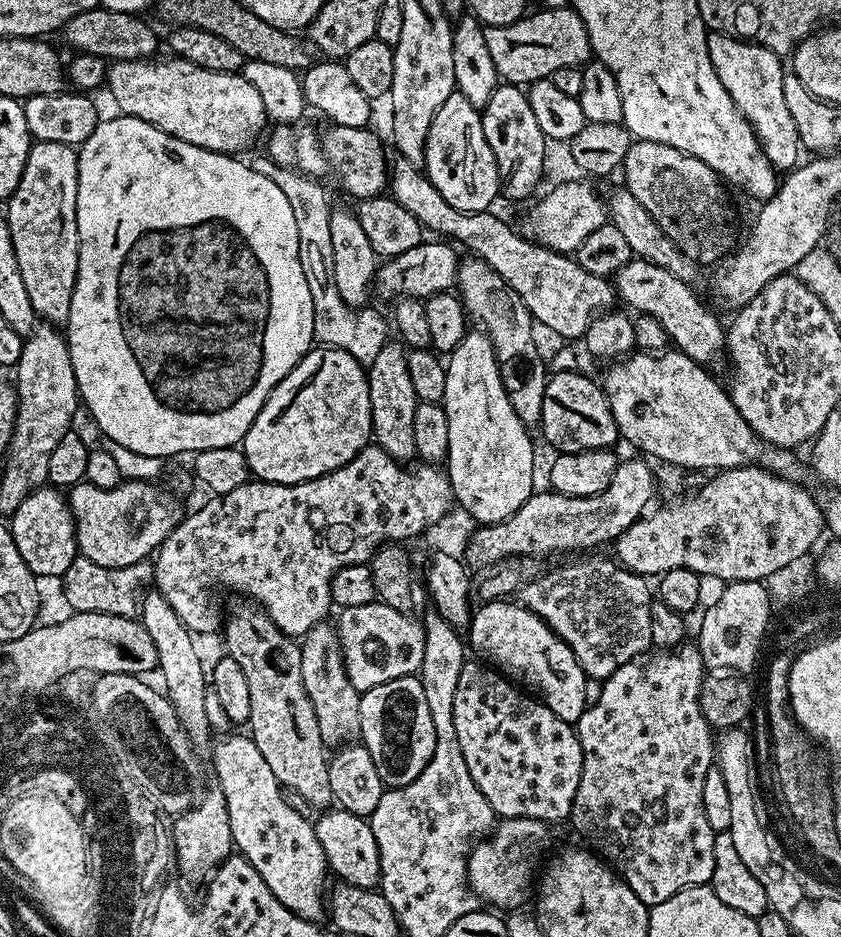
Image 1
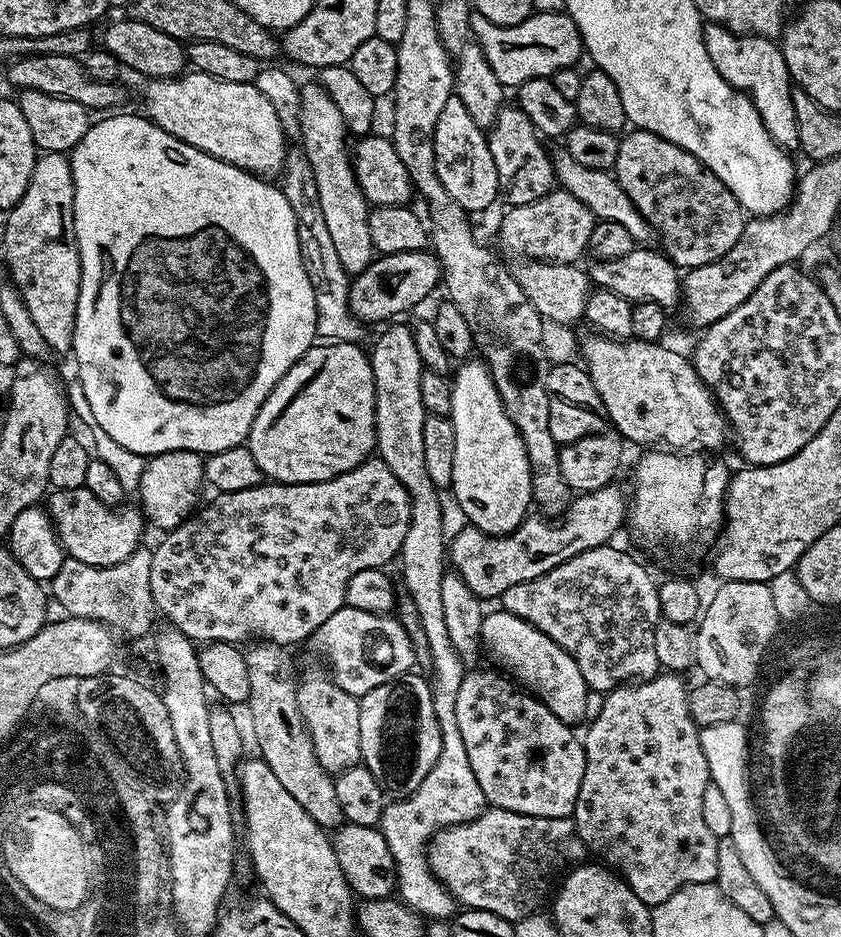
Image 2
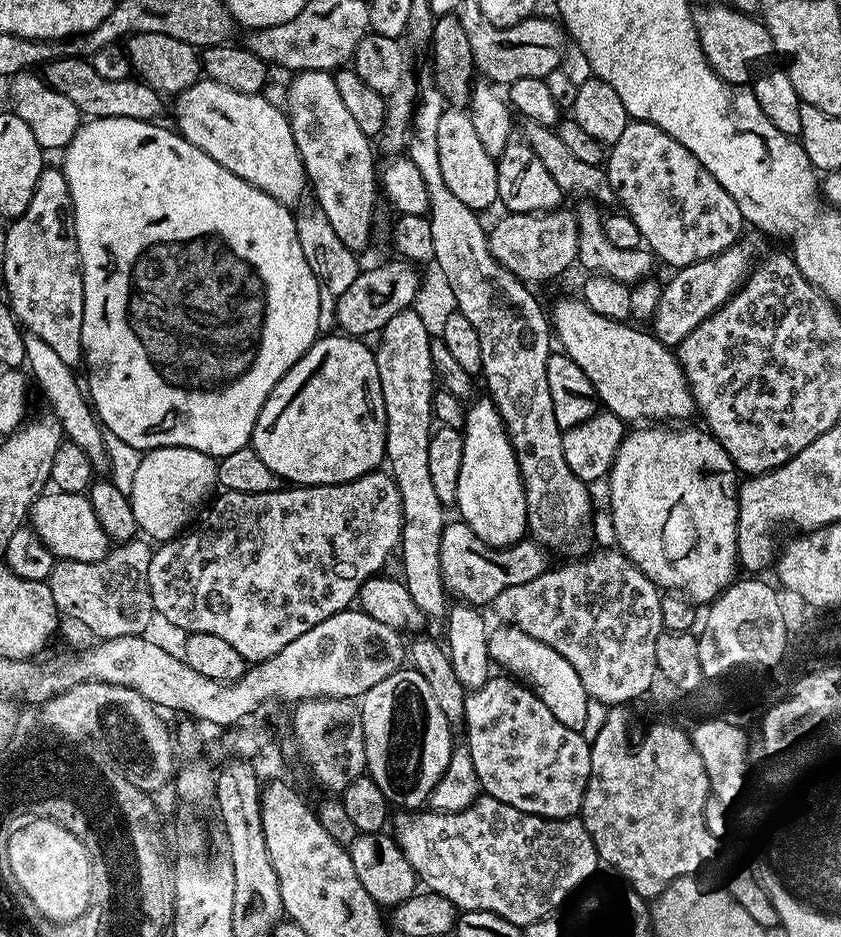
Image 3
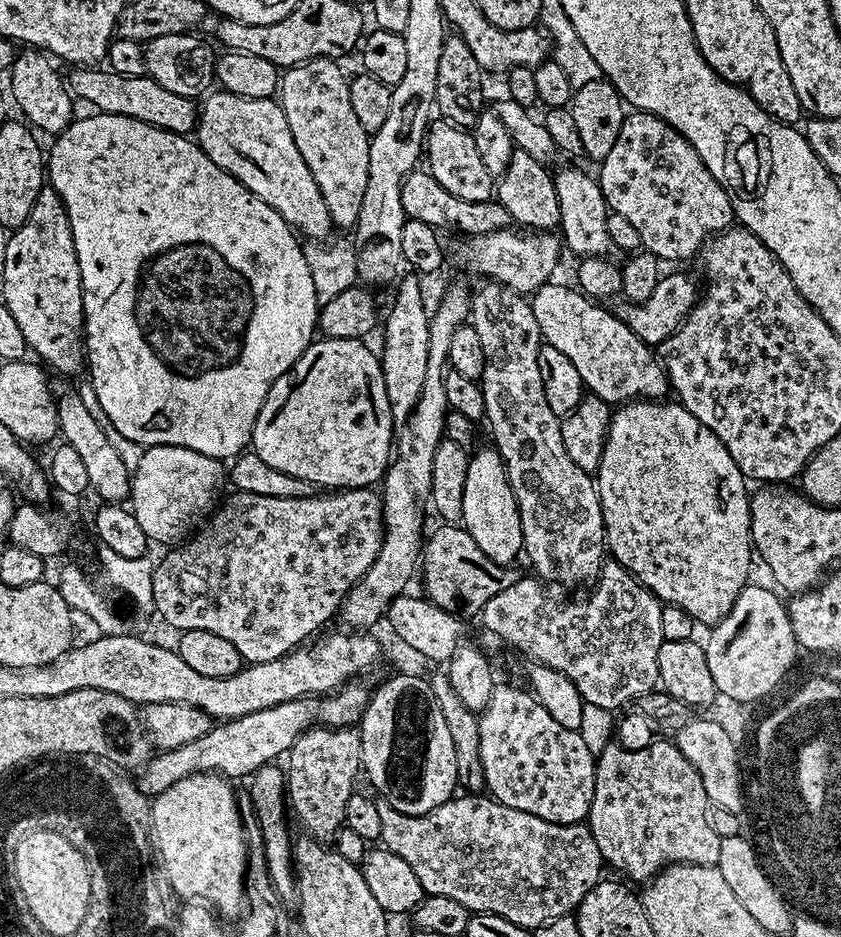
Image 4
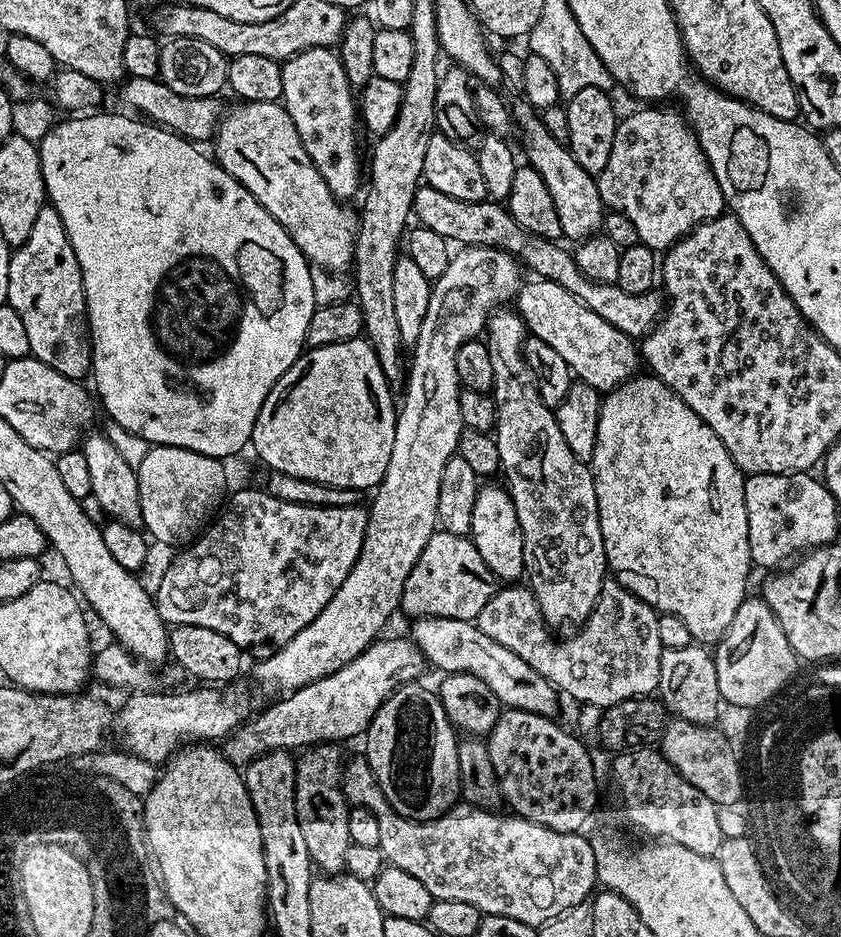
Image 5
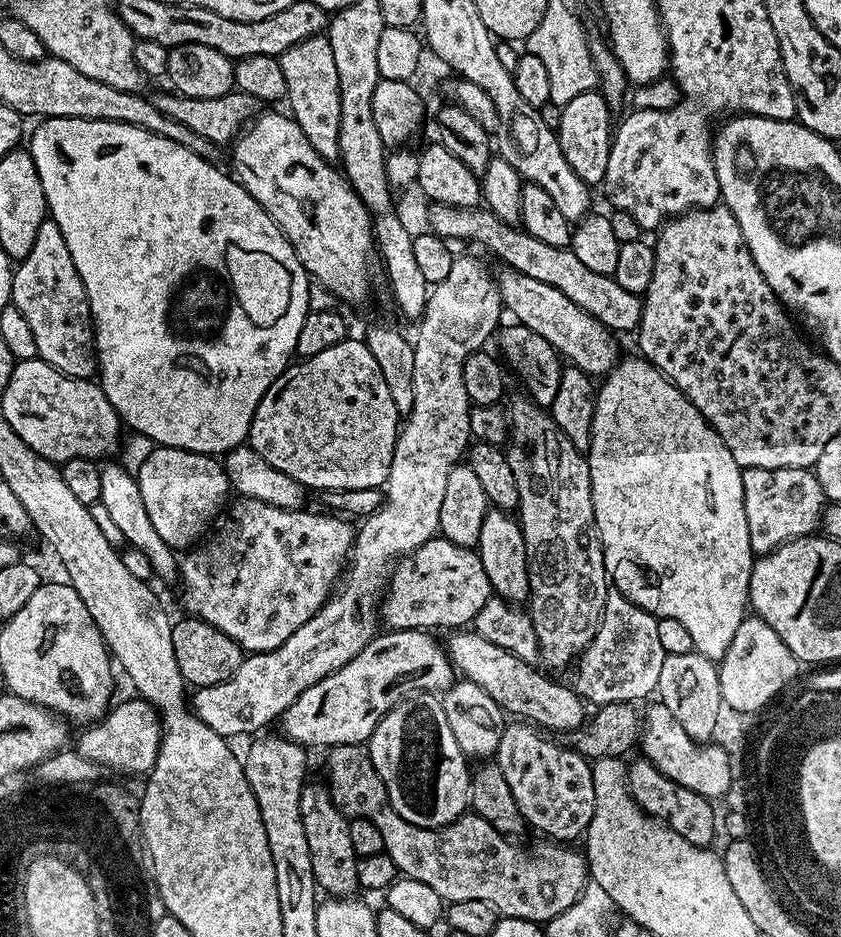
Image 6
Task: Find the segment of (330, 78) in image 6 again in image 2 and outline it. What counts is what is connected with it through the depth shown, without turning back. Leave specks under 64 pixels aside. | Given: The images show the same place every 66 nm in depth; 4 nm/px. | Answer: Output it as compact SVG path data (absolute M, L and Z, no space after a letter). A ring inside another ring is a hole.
M318 82L303 85L300 88L299 147L308 159L308 165L314 170L318 202L322 202L322 214L326 217L326 227L330 230L330 239L338 253L338 262L342 262L349 277L353 277L366 270L366 266L374 258L374 249L370 242L368 225L370 205L362 194L356 180L356 170L352 167L349 136L338 106L334 106L334 98L330 98L330 94L326 94L326 90Z

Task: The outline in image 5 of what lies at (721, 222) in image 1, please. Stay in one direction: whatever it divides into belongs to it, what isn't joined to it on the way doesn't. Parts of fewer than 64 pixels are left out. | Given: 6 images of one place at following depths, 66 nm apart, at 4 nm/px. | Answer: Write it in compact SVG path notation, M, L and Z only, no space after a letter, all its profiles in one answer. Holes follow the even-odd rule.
M679 111L656 112L653 116L628 116L619 121L614 134L614 146L606 162L606 170L596 177L598 194L605 209L630 218L638 232L639 243L645 244L657 254L672 248L687 232L700 224L725 215L724 195L718 186L718 178L704 157L696 133Z

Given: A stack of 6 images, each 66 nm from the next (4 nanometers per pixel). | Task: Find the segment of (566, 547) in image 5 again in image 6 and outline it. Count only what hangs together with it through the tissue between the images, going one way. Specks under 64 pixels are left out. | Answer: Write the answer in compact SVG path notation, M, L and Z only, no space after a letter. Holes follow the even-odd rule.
M521 398L512 404L510 439L506 451L510 470L514 470L514 482L518 482L518 519L526 542L528 567L526 611L532 617L534 634L540 647L540 660L545 669L564 668L568 663L569 667L580 653L586 651L598 634L600 619L610 591L608 571L604 565L604 551L594 522L588 462L572 445L570 438L562 434L554 418L527 398Z

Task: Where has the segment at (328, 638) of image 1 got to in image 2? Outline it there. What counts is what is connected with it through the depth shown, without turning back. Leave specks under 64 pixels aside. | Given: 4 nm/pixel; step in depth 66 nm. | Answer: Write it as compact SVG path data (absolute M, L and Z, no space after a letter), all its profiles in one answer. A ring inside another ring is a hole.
M323 667L320 668L312 668L304 677L299 677L296 701L304 725L308 728L310 742L314 742L314 754L318 754L318 762L322 762L327 772L339 774L361 763L360 701L346 694L346 690L339 688L331 675Z

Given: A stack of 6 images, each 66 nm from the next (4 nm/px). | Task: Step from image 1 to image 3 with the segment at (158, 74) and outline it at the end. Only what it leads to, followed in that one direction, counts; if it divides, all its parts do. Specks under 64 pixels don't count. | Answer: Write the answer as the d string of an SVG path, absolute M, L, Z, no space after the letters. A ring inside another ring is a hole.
M201 78L194 86L179 93L176 100L175 131L201 148L214 162L226 166L258 190L270 194L280 204L296 206L306 196L304 163L294 142L287 115L275 108L264 94L240 94L218 82Z

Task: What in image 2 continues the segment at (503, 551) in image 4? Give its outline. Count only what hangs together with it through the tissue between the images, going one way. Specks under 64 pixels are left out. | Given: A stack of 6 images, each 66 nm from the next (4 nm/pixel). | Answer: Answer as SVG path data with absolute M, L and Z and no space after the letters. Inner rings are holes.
M476 358L469 359L455 369L451 382L450 419L454 426L454 474L451 495L456 495L456 504L464 511L464 516L468 519L465 521L471 527L482 530L487 536L509 536L522 523L524 517L529 515L534 504L532 471L520 432L514 426L514 422L510 422L502 406L502 398L494 386L487 364Z

